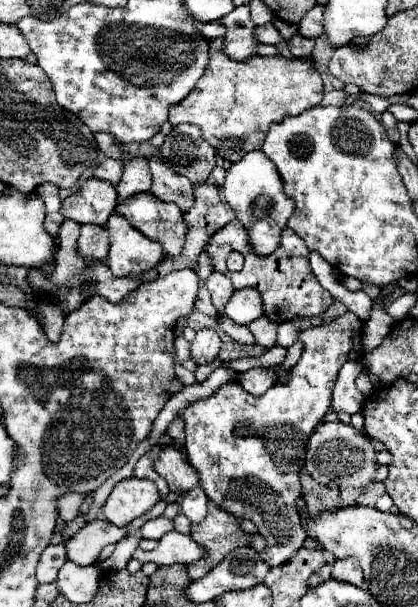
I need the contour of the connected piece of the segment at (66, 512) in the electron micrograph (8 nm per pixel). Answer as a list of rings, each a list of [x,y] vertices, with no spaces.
[[[64,494],[58,498],[56,506],[58,506],[58,518],[64,520],[64,522],[72,522],[78,514],[80,514],[80,504],[84,502],[86,496],[92,496],[92,494]]]

